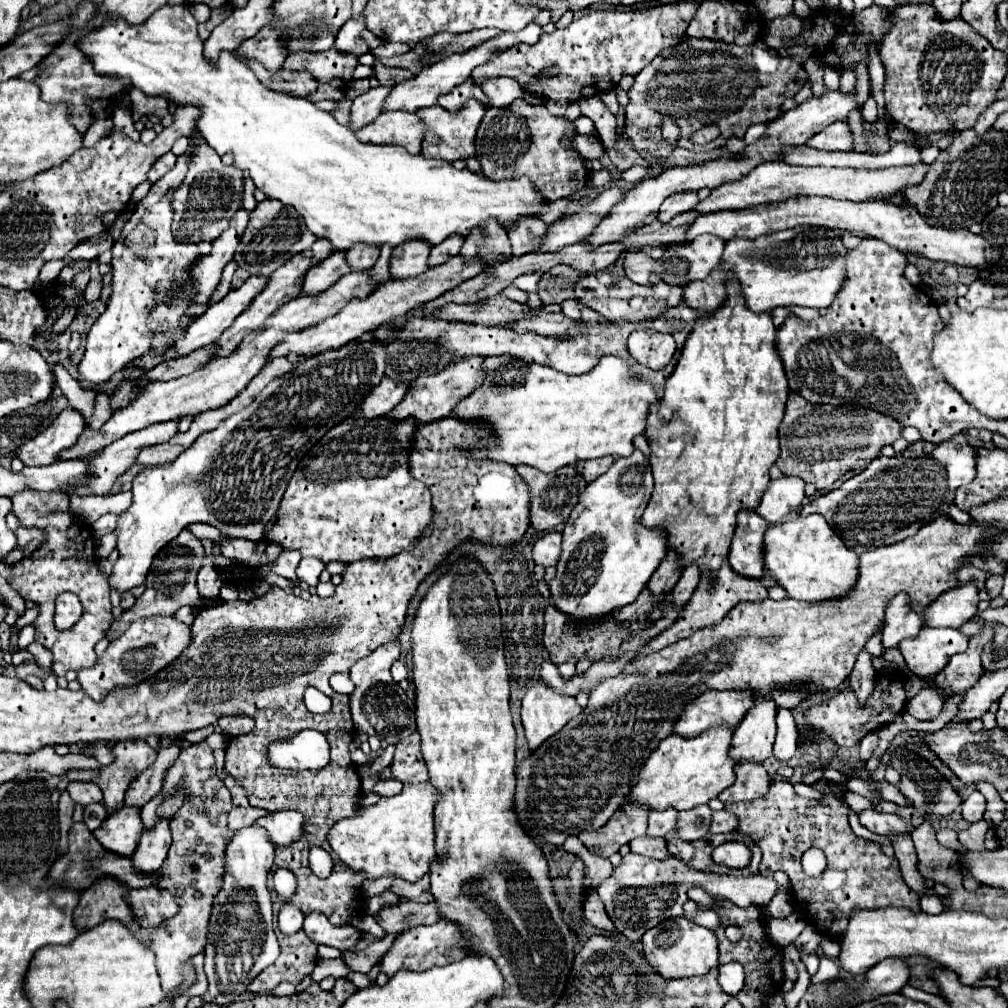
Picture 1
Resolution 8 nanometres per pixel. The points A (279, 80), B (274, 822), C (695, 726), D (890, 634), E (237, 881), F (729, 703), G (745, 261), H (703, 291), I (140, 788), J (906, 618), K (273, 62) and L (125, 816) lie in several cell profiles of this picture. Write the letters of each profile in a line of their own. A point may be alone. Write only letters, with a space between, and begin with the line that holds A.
A
B
C F
D J
E
G H
I
K
L

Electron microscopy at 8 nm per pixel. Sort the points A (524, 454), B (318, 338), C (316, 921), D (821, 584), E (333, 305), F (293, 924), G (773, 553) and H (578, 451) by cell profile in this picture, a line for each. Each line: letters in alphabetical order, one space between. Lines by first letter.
A H
B
C
D G
E
F

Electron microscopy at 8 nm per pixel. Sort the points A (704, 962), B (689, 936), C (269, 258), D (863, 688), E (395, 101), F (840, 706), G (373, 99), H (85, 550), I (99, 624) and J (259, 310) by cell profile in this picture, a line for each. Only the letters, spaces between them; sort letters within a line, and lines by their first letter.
A B
C
D
E
F
G
H I
J

